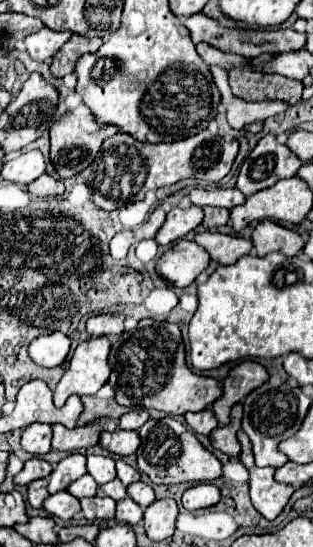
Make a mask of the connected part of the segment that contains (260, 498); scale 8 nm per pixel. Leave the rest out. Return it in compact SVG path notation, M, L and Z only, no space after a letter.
M238 432L238 442L242 446L240 460L250 472L250 498L254 508L268 520L274 520L282 508L286 506L288 498L292 496L294 488L288 484L280 484L274 480L274 468L260 468L254 464L252 444L246 432Z

